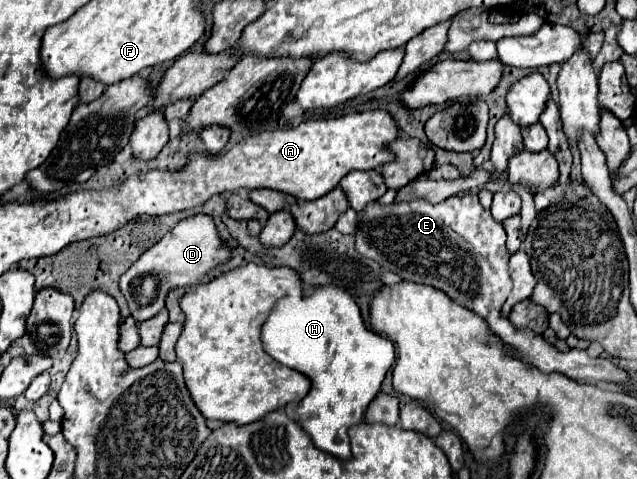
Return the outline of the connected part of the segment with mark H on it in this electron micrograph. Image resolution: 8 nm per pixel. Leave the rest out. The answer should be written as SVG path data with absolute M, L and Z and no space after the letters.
M336 287L314 289L312 295L302 299L280 299L264 323L262 335L266 353L302 371L312 383L302 401L286 407L288 417L310 435L320 451L342 461L352 459L348 429L364 421L370 401L374 401L394 363L394 345L368 329L350 293Z

